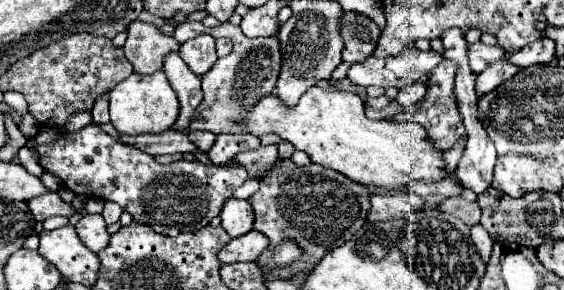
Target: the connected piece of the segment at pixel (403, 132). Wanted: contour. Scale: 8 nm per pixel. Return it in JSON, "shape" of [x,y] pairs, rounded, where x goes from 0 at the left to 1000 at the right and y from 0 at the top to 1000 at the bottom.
{"shape":[[[566,297],[544,310],[523,372],[502,372],[488,331],[470,331],[441,400],[441,455],[452,469],[491,462],[537,517],[551,559],[605,593],[644,641],[715,655],[729,628],[775,634],[807,614],[793,593],[785,524],[764,497],[757,448],[739,421],[658,414],[647,393],[647,352],[622,317],[573,310]]]}

